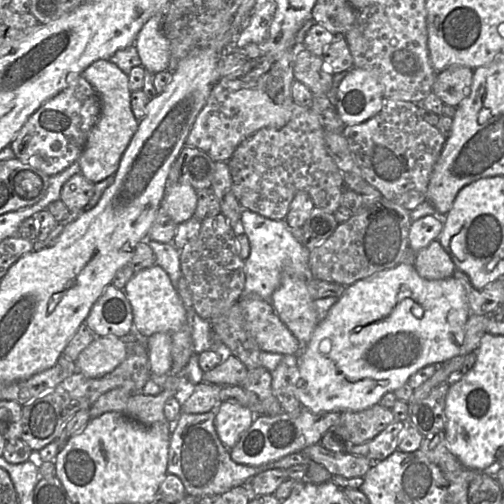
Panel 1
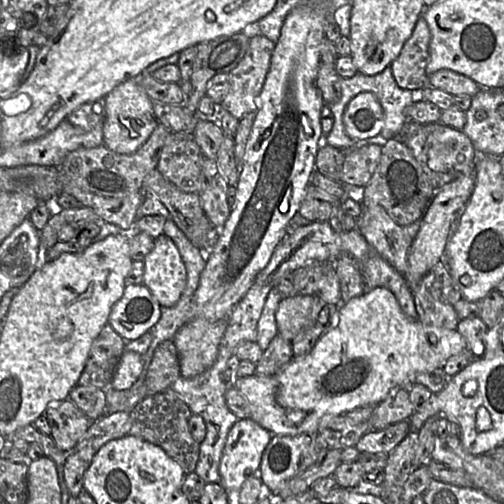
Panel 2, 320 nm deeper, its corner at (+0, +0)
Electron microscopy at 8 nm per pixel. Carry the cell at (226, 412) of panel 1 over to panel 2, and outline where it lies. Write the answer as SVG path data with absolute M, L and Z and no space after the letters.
M251 418L239 419L228 432L219 473L225 490L239 491L244 482L259 473L263 451L269 444L272 434Z

